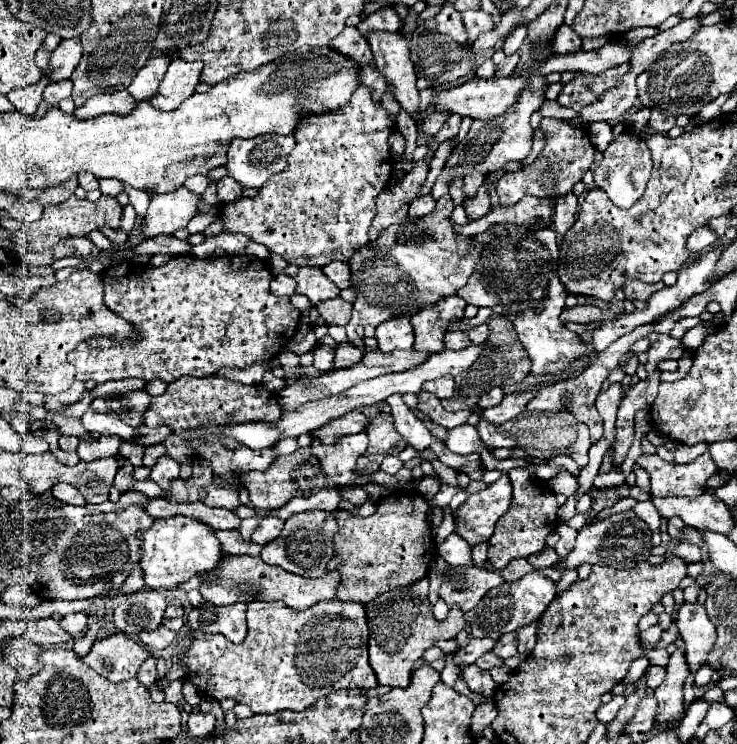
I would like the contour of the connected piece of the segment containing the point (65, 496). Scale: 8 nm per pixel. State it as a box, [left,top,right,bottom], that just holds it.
[52,484,86,506]

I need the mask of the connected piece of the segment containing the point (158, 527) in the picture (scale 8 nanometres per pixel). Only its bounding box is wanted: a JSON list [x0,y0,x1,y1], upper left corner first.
[138,516,222,590]

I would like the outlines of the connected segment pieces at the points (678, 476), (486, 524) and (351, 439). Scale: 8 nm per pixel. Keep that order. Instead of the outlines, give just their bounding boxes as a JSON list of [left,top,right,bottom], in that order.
[[638,452,718,496],[454,474,512,546],[312,432,368,486]]

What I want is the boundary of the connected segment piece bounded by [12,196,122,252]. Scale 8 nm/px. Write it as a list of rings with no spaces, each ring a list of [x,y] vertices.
[[[70,196],[62,204],[44,206],[42,218],[32,224],[24,224],[20,230],[16,230],[12,242],[26,248],[28,252],[44,252],[44,250],[52,248],[52,244],[58,244],[60,240],[74,238],[74,236],[88,236],[92,230],[98,230],[100,226],[110,226],[112,230],[118,232],[120,216],[122,216],[122,206],[114,196],[102,196],[98,202],[78,200],[76,196]]]

